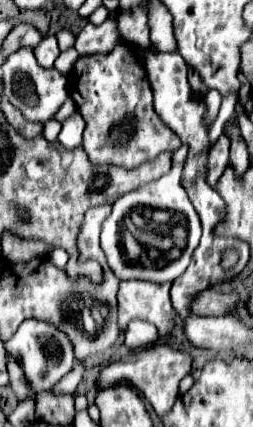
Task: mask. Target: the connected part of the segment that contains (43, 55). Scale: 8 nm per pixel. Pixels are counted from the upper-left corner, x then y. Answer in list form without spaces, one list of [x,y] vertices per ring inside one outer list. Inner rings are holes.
[[[47,35],[41,39],[39,47],[35,47],[35,57],[39,61],[41,67],[53,67],[55,59],[59,57],[59,45],[57,45],[57,37],[55,35]]]

